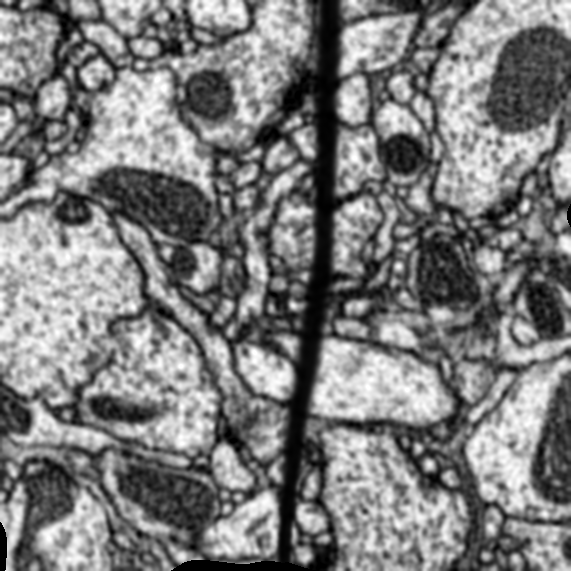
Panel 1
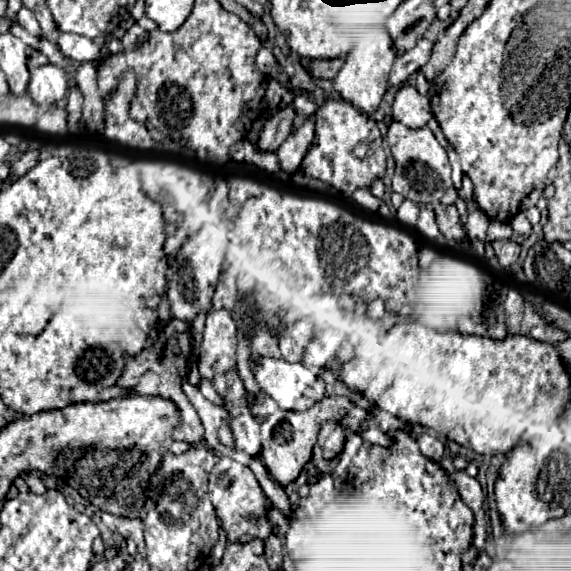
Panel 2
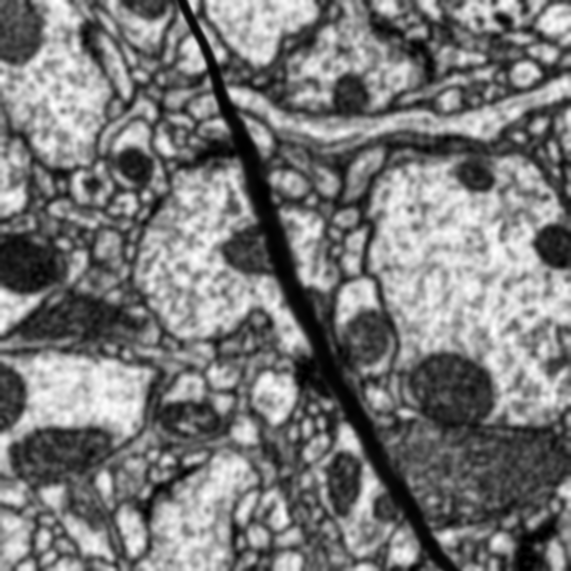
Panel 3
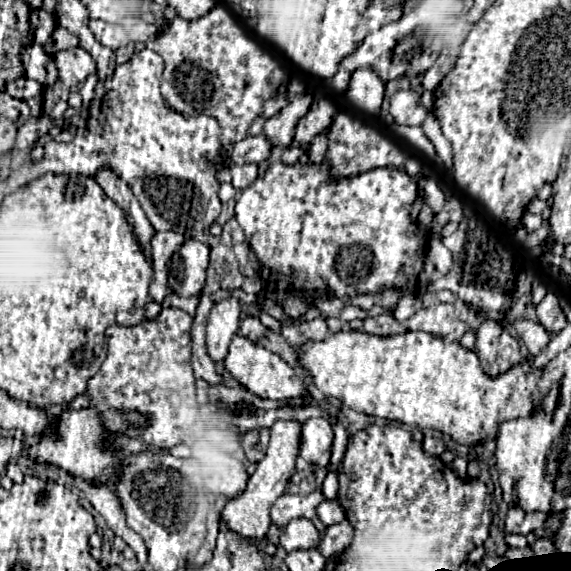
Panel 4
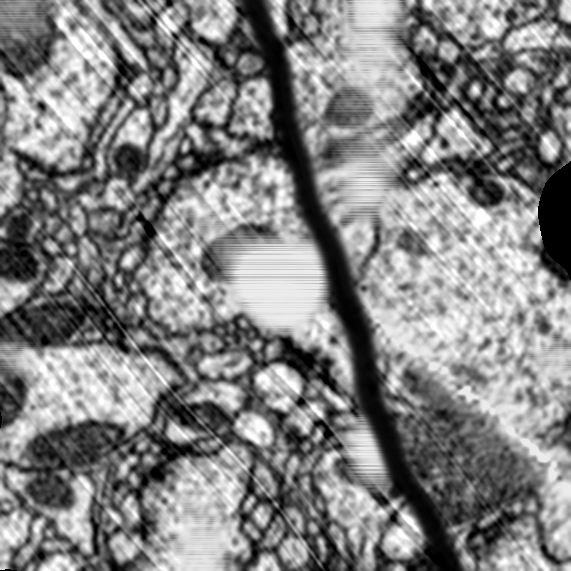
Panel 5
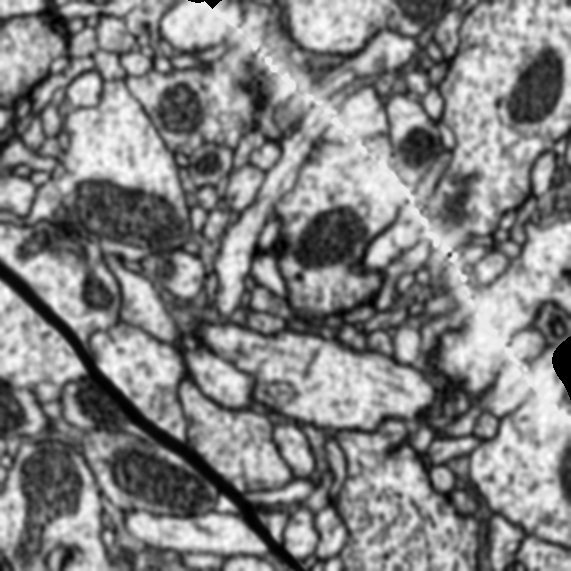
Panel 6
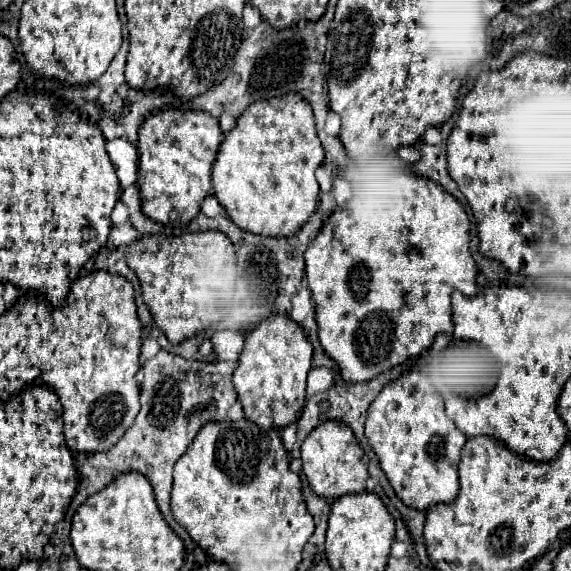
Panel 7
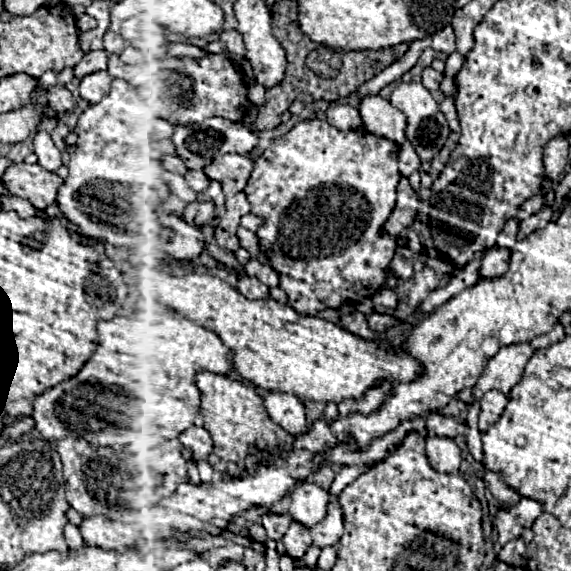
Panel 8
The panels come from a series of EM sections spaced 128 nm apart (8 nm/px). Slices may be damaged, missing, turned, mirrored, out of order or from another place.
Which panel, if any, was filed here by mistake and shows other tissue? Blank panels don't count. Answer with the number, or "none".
7

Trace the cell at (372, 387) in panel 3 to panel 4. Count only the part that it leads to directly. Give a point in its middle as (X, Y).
(223, 319)

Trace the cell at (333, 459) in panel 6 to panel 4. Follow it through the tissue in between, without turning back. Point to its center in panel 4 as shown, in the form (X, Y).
(331, 486)

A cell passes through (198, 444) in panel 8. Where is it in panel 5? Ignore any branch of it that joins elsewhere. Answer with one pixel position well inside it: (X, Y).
(362, 487)

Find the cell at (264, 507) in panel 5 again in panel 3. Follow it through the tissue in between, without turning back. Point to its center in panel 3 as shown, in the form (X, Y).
(259, 537)

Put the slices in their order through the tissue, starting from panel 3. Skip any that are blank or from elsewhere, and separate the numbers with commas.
3, 5, 2, 4, 1, 6, 8

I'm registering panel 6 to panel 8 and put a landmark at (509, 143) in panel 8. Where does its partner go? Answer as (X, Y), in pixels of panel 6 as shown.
(500, 149)

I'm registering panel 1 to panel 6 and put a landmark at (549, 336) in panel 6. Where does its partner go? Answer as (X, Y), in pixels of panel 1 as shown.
(551, 334)

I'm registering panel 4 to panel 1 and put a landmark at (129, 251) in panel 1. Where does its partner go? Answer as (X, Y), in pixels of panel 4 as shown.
(125, 241)

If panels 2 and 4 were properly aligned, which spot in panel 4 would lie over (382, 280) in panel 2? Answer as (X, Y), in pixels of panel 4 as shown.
(396, 289)

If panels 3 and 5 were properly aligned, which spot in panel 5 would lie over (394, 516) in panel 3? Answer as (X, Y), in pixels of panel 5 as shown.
(393, 510)

